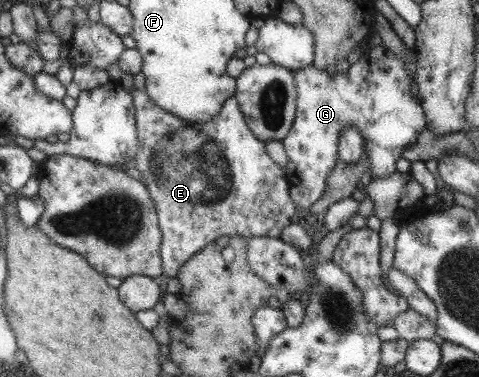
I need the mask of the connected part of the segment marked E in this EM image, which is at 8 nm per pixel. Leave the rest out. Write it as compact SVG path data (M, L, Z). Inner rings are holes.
M135 89L131 91L131 95L134 100L134 107L136 109L136 129L137 136L139 139L138 149L136 152L136 158L133 160L134 166L137 171L141 173L143 177L142 182L145 187L149 190L151 197L154 199L155 209L158 215L159 228L161 229L162 242L161 242L161 259L163 261L163 273L170 278L176 277L179 273L180 267L187 263L193 254L197 253L199 250L203 249L207 244L215 241L215 239L224 236L239 236L243 238L253 238L253 237L265 237L265 238L281 238L281 232L285 227L291 225L291 219L297 211L295 207L296 203L291 199L290 186L285 172L281 170L281 167L269 157L265 149L264 141L259 140L258 137L251 132L248 124L246 123L245 115L241 112L238 102L231 97L228 101L223 103L221 111L216 117L213 117L210 121L206 123L193 123L192 125L185 125L183 127L183 121L181 121L181 127L179 129L173 129L165 123L165 117L169 113L165 113L164 109L159 109L159 107L151 100L151 97L143 91ZM263 201L271 201L273 203L273 209L275 211L263 211Z

